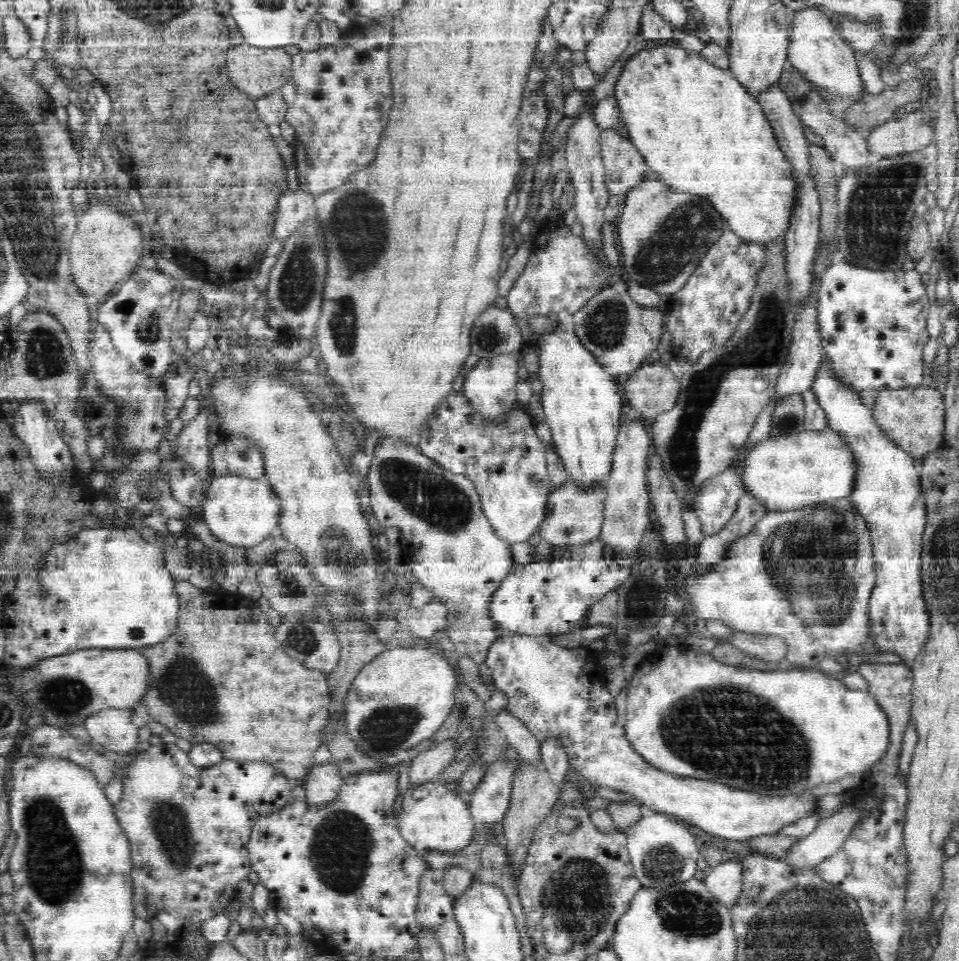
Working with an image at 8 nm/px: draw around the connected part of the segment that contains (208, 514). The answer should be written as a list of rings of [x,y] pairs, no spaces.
[[[238,473],[212,475],[205,497],[204,522],[216,539],[238,547],[252,547],[279,532],[282,501],[266,475],[260,478]]]

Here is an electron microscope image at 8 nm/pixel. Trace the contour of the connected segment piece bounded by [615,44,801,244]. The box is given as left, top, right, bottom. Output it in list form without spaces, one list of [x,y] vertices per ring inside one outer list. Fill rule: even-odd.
[[[648,44],[642,51],[630,57],[624,66],[624,71],[620,74],[615,84],[615,94],[621,108],[620,120],[629,132],[629,139],[636,144],[641,155],[645,158],[651,175],[660,179],[670,188],[690,194],[700,194],[706,196],[712,206],[716,208],[726,226],[732,229],[736,236],[751,243],[768,244],[776,239],[784,238],[785,232],[790,228],[791,216],[797,207],[798,195],[801,193],[801,184],[797,180],[794,163],[790,157],[780,148],[777,136],[774,134],[773,125],[766,119],[764,109],[754,94],[750,93],[740,80],[737,80],[732,71],[724,71],[716,68],[707,62],[699,54],[686,52],[678,47],[650,46]]]

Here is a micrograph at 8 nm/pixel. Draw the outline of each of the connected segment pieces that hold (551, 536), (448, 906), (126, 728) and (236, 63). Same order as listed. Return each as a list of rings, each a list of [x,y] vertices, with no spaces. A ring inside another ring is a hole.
[[[606,477],[594,480],[590,484],[569,478],[550,491],[549,511],[540,535],[552,546],[584,545],[600,538],[604,522],[604,508],[607,497]]]
[[[430,868],[422,877],[417,919],[423,928],[435,927],[455,918],[455,903],[446,892],[444,875],[444,869]]]
[[[102,708],[83,723],[95,746],[108,754],[124,755],[140,745],[139,728],[132,723],[132,709]]]
[[[245,43],[244,48],[231,47],[227,52],[227,73],[233,85],[254,100],[280,90],[292,76],[293,57],[283,47],[274,50],[274,58],[264,58],[264,50],[254,50]]]

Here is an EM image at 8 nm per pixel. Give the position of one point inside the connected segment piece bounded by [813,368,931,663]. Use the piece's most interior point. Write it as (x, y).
(888, 494)

